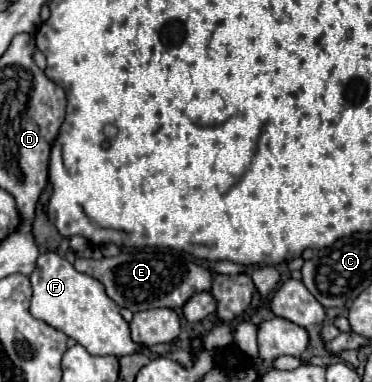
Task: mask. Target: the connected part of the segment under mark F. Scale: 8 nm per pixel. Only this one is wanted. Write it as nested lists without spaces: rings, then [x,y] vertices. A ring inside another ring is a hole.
[[[45,252],[39,256],[35,272],[31,274],[33,298],[31,314],[49,326],[65,332],[69,338],[85,346],[95,356],[127,356],[141,350],[129,336],[129,324],[119,314],[117,304],[103,292],[99,280],[77,272],[73,264],[61,258],[57,252]]]

